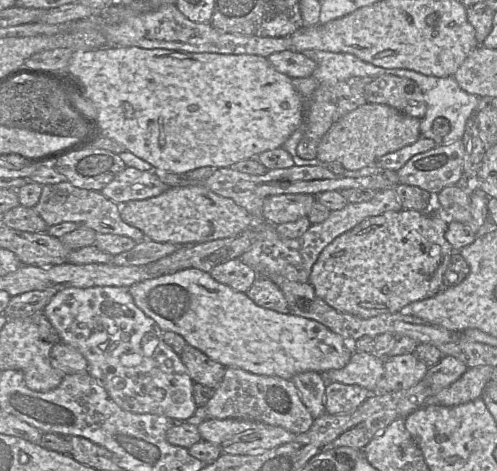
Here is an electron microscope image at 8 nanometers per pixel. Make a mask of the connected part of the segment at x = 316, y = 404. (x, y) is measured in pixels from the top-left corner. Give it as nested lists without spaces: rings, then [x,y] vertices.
[[[315,371],[302,372],[294,375],[291,381],[314,419],[325,413],[324,393],[327,381],[323,374]]]

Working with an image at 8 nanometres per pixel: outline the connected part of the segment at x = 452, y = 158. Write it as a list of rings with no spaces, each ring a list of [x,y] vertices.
[[[462,139],[413,156],[397,172],[399,184],[417,186],[432,194],[454,186],[463,175]]]

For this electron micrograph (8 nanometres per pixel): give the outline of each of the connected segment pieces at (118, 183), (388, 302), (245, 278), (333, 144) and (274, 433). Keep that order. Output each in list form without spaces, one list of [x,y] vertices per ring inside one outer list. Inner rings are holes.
[[[126,167],[100,193],[121,205],[132,200],[145,200],[164,193],[169,186],[151,171]]]
[[[435,204],[425,211],[402,209],[369,217],[321,251],[312,267],[309,283],[320,299],[339,312],[361,318],[401,312],[409,304],[430,298],[443,288],[443,276],[455,252],[445,239],[448,222]]]
[[[239,258],[216,265],[210,275],[217,282],[245,293],[259,277],[258,273]]]
[[[368,103],[343,116],[322,137],[316,158],[325,163],[339,163],[346,170],[359,170],[391,152],[413,144],[420,137],[421,119],[408,116],[384,104]]]
[[[206,419],[197,425],[202,440],[218,445],[222,453],[251,455],[292,441],[296,435],[280,426],[240,419]]]

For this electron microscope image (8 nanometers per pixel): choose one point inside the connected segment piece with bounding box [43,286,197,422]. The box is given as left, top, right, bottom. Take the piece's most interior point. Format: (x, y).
(125, 351)

